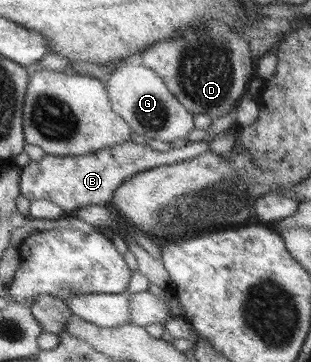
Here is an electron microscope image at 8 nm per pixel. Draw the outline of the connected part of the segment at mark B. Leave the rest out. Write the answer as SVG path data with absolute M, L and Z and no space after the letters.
M206 138L204 141L191 142L180 149L172 148L169 152L157 152L147 145L137 145L137 143L129 140L129 142L125 142L125 144L83 156L73 157L46 154L43 157L43 160L39 162L31 160L29 165L21 168L21 175L19 175L19 191L23 197L27 197L30 201L35 201L37 199L50 201L51 203L58 205L65 211L66 215L68 215L71 211L77 213L79 210L85 209L90 205L101 205L108 202L110 197L117 191L118 186L121 185L125 179L131 177L131 175L135 175L135 173L163 165L173 165L176 162L181 162L209 151L209 138Z

